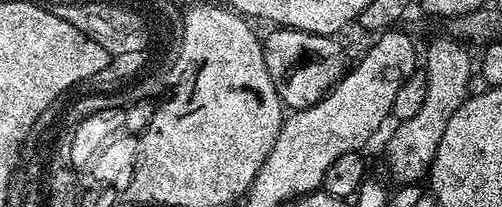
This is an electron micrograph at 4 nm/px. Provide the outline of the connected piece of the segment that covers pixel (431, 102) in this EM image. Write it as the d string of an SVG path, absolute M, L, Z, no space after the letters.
M446 34L440 36L438 40L431 41L429 49L423 52L427 98L415 118L407 118L396 125L397 129L385 148L385 164L401 186L417 184L428 177L435 150L439 150L439 141L443 138L443 130L447 130L447 122L451 122L451 114L455 114L455 110L459 110L459 106L470 95L469 77L475 72L474 61L473 64L469 61L470 49L459 39Z

